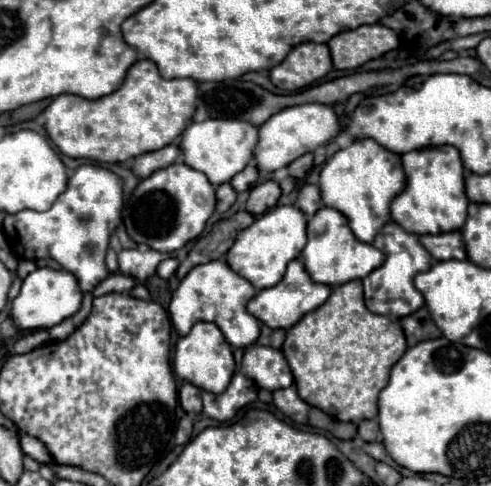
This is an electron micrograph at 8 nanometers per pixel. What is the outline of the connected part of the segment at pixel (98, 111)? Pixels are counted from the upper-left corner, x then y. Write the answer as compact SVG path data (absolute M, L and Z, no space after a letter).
M139 59L129 71L121 85L111 95L99 99L85 99L79 95L59 95L51 101L51 105L43 111L45 113L45 129L51 141L59 147L63 155L79 157L79 159L93 159L101 163L123 163L137 155L157 151L173 141L179 139L181 131L189 125L195 115L199 99L199 83L195 79L163 79L157 71L157 65L151 59Z

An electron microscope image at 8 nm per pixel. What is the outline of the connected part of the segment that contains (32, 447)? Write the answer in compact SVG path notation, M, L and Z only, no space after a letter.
M31 435L21 437L21 449L25 455L29 455L31 459L35 459L41 465L51 463L51 455L49 455L49 451L45 451L45 445L39 439L33 439Z

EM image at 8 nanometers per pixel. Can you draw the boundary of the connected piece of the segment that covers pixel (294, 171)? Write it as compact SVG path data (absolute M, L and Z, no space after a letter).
M305 153L305 155L301 155L299 159L295 159L295 161L287 167L287 171L289 171L289 177L301 181L311 167L313 167L313 155L311 155L311 153Z

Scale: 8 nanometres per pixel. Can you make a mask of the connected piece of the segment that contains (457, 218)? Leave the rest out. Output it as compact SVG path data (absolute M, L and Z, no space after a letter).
M429 147L401 155L407 187L391 203L391 217L413 235L437 235L437 231L459 231L465 225L469 199L465 195L465 167L457 147Z

